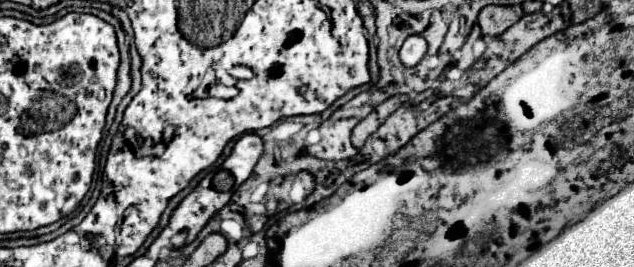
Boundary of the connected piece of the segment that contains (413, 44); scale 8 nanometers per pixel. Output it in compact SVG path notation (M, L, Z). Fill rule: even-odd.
M411 35L400 47L400 61L404 67L416 67L420 59L426 55L428 43L422 35Z

